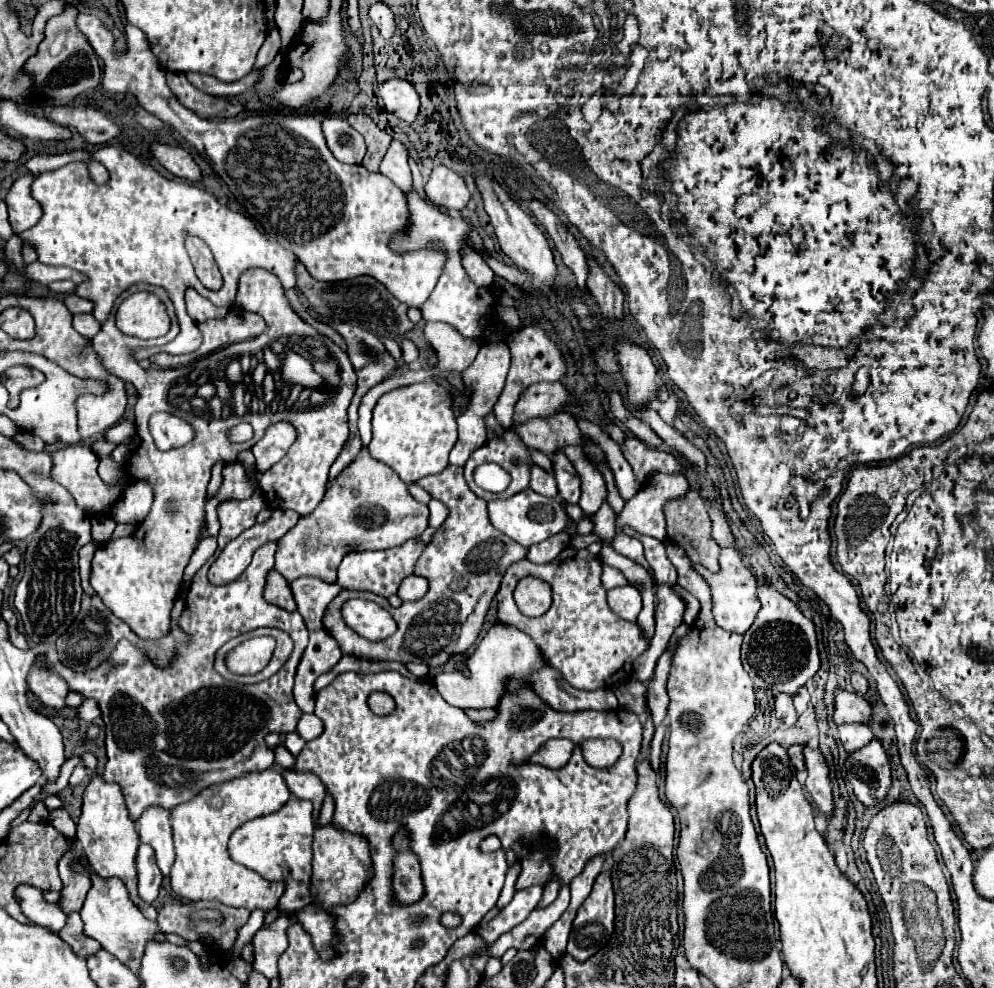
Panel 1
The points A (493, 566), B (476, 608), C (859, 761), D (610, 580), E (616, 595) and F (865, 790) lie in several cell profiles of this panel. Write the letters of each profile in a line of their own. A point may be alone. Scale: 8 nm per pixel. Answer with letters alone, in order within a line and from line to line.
A B
C F
D
E

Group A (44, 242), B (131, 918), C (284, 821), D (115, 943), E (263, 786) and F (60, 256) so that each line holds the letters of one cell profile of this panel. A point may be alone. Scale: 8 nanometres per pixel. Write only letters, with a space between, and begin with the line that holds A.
A F
B D
C
E

